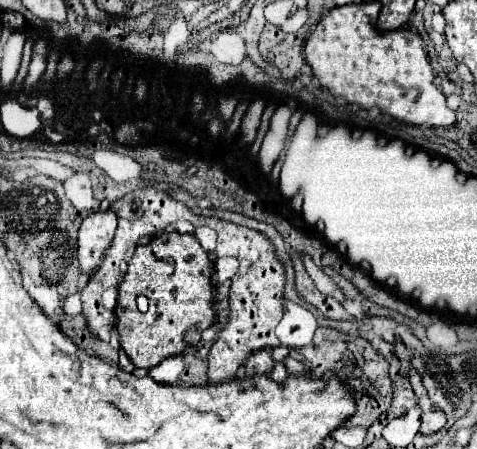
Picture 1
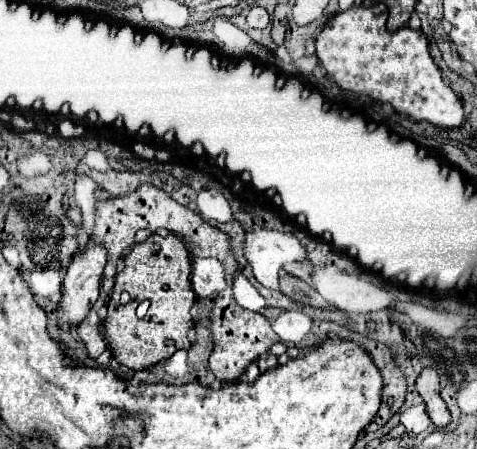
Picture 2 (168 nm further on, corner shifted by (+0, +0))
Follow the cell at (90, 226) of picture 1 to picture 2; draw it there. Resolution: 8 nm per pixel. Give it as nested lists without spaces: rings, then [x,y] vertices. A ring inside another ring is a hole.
[[[89,242],[77,252],[63,280],[63,298],[59,306],[59,324],[77,326],[99,298],[101,276],[107,264],[107,248],[99,242]]]

